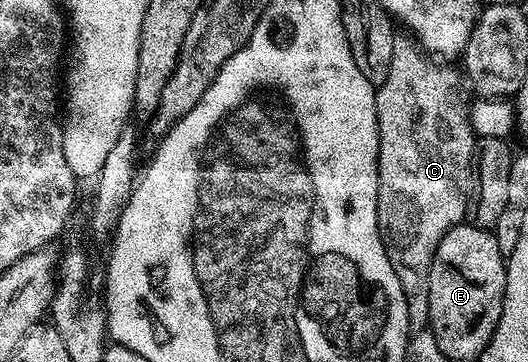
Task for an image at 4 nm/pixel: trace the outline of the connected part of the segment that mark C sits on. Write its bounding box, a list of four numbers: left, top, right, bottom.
[373,32,475,332]

